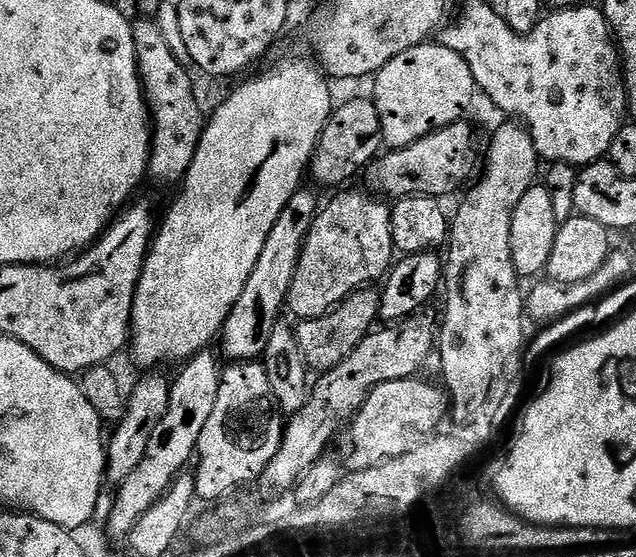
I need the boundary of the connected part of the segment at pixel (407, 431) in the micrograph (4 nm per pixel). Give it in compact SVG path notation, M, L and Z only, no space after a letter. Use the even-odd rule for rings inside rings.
M407 377L401 381L382 383L368 390L363 407L356 412L347 430L352 442L348 445L347 472L372 469L398 455L396 441L412 441L415 437L427 438L444 421L450 410L450 401L445 390L439 384L431 385L416 377ZM352 428L352 430L350 430Z

